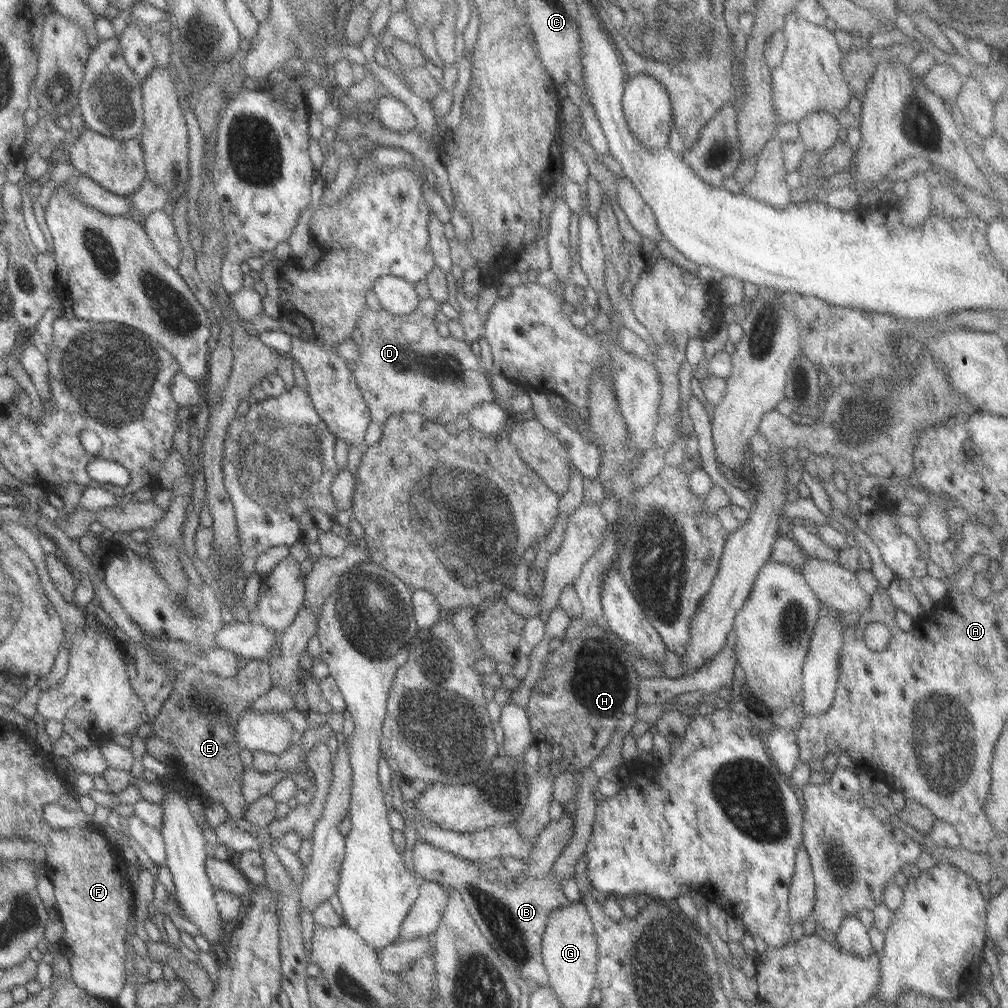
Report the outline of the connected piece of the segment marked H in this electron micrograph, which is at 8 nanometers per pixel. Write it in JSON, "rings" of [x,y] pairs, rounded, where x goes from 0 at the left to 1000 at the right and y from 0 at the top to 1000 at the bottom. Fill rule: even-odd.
{"rings":[[[589,618],[547,646],[542,655],[544,660],[540,662],[540,674],[530,680],[521,702],[527,718],[529,738],[535,740],[535,760],[532,763],[537,770],[549,770],[549,775],[559,766],[577,768],[603,740],[605,731],[612,724],[613,714],[617,714],[621,708],[630,708],[635,672],[627,661],[626,651],[617,644],[618,638],[607,626]]]}

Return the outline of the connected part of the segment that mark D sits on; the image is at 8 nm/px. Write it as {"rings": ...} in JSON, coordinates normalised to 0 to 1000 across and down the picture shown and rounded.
{"rings":[[[425,295],[417,297],[413,308],[401,313],[389,313],[381,307],[369,309],[366,305],[358,312],[355,324],[347,336],[357,347],[357,356],[353,358],[350,371],[368,412],[368,420],[379,423],[387,413],[413,409],[429,419],[444,423],[450,421],[455,412],[463,414],[474,401],[491,398],[487,373],[484,373],[484,368],[468,349],[467,343],[446,332],[440,335],[434,329],[431,320],[438,302]]]}

